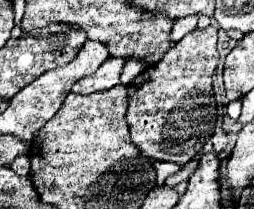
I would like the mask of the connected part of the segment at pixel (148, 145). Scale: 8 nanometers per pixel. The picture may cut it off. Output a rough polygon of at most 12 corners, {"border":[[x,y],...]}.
{"border":[[218,30],[128,84],[132,142],[184,166],[216,124]]}

